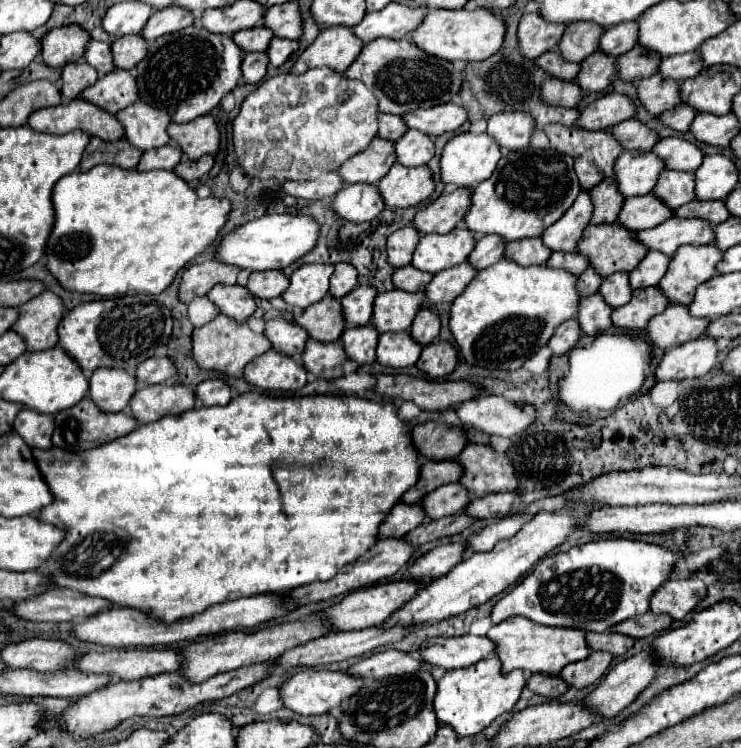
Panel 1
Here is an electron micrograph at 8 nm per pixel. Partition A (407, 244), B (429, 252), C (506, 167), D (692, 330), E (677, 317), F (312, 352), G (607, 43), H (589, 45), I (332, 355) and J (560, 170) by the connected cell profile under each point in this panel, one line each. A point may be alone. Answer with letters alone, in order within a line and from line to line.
A
B
C J
D E
F I
G
H

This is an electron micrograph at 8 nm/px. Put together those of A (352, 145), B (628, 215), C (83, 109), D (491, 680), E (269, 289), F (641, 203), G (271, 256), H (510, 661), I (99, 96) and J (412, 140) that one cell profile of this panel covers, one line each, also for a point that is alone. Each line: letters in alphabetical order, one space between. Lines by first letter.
A
B F
C
D
E
G
H
I
J

